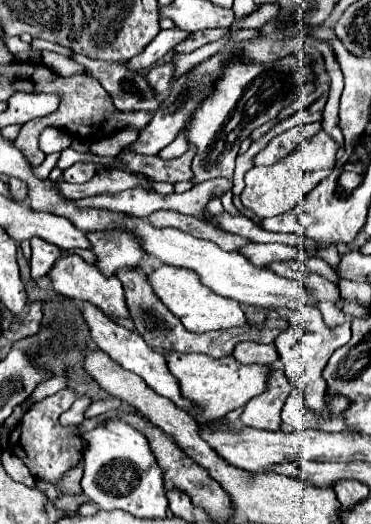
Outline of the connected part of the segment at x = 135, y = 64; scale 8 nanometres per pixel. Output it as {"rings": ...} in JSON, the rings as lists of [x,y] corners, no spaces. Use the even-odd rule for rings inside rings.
{"rings":[[[171,28],[171,30],[161,30],[147,46],[143,52],[139,52],[137,56],[133,56],[131,60],[127,60],[123,66],[127,66],[127,70],[141,70],[141,68],[149,68],[153,66],[159,58],[163,58],[167,52],[171,52],[181,40],[185,40],[189,36],[189,32]]]}

